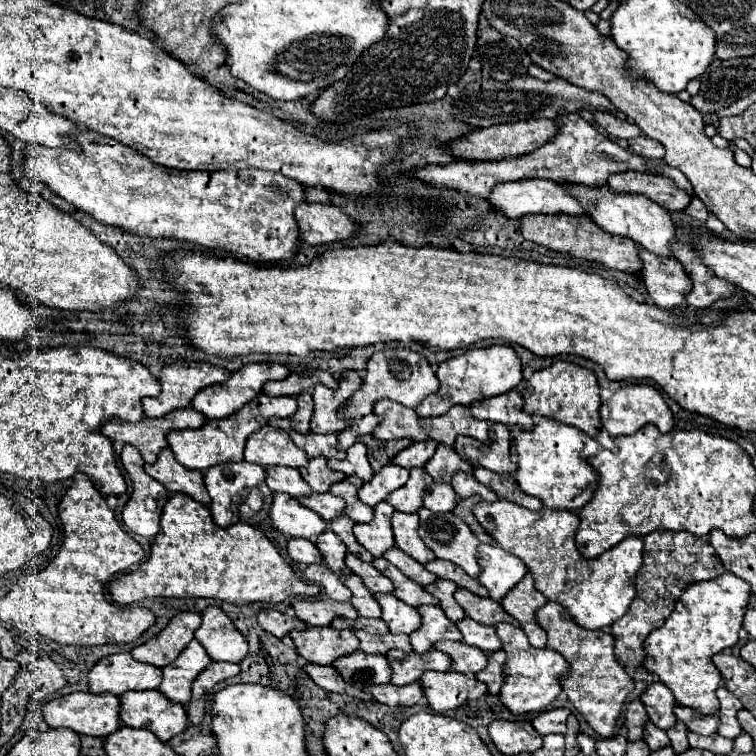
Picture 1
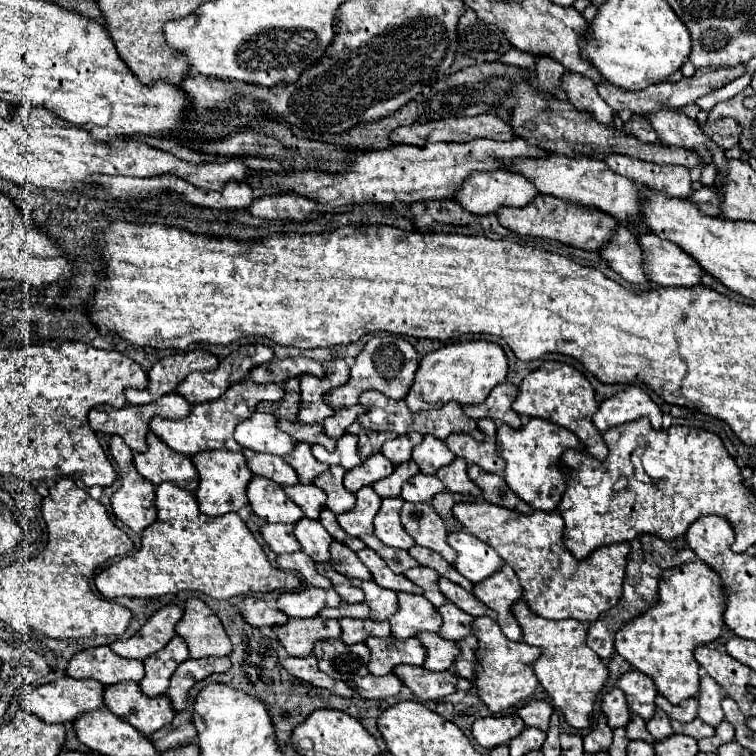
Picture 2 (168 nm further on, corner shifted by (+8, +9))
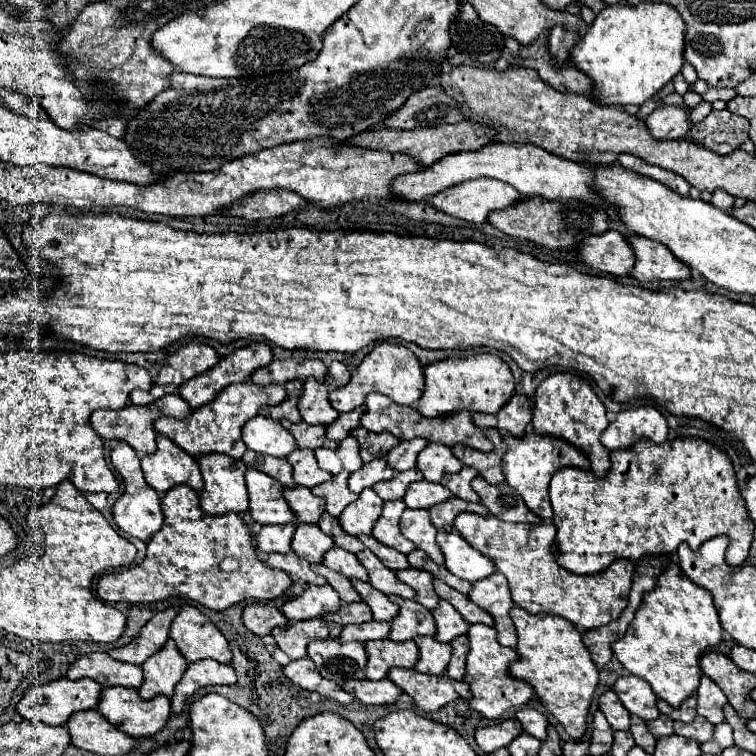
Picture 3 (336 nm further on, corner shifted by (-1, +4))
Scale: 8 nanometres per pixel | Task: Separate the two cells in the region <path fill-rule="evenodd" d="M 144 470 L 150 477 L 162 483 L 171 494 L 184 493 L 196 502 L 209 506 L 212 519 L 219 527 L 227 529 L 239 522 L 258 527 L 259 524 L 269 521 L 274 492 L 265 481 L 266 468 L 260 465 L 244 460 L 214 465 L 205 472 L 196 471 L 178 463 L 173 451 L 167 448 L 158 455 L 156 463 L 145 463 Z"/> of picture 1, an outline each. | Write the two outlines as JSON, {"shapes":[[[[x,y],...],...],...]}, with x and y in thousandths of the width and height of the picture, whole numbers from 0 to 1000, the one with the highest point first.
{"shapes":[[[[224,593],[213,597],[206,612],[192,612],[190,622],[198,631],[214,639],[226,653],[243,652],[270,669],[276,669],[279,665],[269,623],[249,620],[235,612]]],[[[323,608],[283,615],[269,624],[269,628],[279,660],[276,676],[286,694],[300,700],[320,690],[341,697],[343,693],[356,689],[362,651],[351,636],[352,619]]]]}

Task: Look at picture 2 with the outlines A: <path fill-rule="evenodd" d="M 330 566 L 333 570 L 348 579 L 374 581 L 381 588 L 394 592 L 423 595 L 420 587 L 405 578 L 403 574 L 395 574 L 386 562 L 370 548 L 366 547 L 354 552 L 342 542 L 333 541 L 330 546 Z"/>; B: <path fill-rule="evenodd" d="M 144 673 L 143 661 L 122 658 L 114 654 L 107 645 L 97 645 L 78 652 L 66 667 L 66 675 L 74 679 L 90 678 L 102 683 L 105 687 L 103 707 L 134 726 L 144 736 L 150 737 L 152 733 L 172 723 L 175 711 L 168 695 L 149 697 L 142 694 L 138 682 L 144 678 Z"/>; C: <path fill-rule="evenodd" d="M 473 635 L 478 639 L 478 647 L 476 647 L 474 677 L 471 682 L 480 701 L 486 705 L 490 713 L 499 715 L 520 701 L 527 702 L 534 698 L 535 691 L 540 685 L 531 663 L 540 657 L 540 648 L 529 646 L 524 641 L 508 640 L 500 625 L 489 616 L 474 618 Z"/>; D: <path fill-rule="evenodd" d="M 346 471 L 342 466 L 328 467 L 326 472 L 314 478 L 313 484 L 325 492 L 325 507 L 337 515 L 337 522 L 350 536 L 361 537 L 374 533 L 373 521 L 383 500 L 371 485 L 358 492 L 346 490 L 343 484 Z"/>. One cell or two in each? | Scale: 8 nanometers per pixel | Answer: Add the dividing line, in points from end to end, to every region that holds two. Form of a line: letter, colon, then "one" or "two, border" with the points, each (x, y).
A: two, border (357, 553), (357, 557), (369, 571), (373, 580)
B: two, border (137, 683), (133, 680), (124, 680), (111, 683), (105, 687)
C: one
D: two, border (355, 493), (354, 505), (337, 515)

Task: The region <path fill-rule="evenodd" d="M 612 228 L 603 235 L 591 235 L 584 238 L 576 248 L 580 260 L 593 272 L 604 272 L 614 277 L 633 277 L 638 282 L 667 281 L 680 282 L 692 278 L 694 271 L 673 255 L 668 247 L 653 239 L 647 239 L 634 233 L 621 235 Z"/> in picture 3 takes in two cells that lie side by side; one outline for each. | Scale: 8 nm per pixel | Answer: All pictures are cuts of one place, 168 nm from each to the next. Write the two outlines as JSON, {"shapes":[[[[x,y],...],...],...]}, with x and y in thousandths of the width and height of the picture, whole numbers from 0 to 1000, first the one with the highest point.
{"shapes":[[[[810,302],[798,311],[772,315],[762,328],[767,344],[784,360],[799,360],[812,366],[832,366],[840,352],[840,331],[832,323],[829,308],[821,311]]],[[[839,308],[829,315],[841,339],[833,365],[844,373],[899,373],[915,368],[918,358],[896,343],[884,327]]]]}

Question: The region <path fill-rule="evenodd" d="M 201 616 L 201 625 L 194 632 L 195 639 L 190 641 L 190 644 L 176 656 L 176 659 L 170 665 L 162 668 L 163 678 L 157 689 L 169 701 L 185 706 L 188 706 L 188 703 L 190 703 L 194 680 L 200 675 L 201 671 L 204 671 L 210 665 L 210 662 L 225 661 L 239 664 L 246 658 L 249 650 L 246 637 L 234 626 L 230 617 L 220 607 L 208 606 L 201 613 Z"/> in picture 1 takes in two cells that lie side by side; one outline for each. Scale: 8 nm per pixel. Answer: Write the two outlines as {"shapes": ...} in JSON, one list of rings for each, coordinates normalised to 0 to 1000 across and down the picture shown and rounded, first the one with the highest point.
{"shapes":[[[[275,802],[266,811],[267,823],[257,843],[272,858],[282,876],[321,876],[328,866],[328,847],[291,803]]],[[[254,845],[221,882],[214,884],[216,897],[209,909],[224,927],[249,934],[254,905],[259,896],[282,876],[261,845]]]]}

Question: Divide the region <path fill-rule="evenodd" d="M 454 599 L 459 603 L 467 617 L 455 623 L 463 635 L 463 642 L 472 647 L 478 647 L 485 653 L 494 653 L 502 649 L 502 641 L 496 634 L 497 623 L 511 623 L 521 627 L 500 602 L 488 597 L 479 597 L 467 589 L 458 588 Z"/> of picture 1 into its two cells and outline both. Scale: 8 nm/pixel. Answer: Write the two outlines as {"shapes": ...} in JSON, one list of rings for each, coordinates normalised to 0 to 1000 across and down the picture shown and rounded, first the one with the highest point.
{"shapes":[[[[606,778],[601,784],[601,792],[618,815],[638,827],[655,828],[657,824],[665,823],[689,829],[689,824],[668,808],[661,796],[648,788],[634,790],[618,779]]],[[[622,815],[614,816],[602,827],[606,828],[612,840],[612,849],[616,849],[618,853],[632,856],[642,864],[653,864],[664,858],[664,848],[656,839],[655,828],[638,827]]]]}

